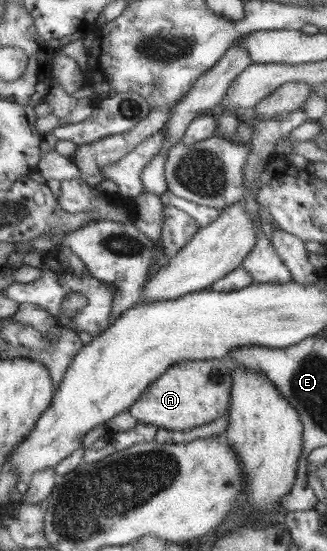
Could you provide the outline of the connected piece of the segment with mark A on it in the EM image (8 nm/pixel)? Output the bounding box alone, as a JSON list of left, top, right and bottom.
[129,356,232,431]

